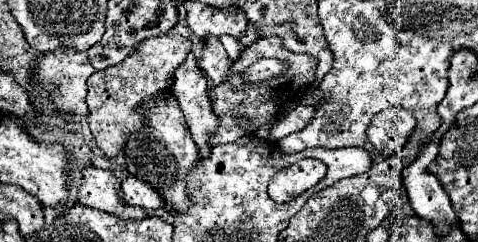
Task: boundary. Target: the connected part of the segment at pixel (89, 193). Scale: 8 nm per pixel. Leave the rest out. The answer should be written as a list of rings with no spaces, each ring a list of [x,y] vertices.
[[[97,167],[83,169],[83,181],[79,187],[79,203],[101,209],[119,217],[119,221],[141,221],[147,213],[139,207],[127,205],[117,193],[117,177],[111,171],[103,171]]]

